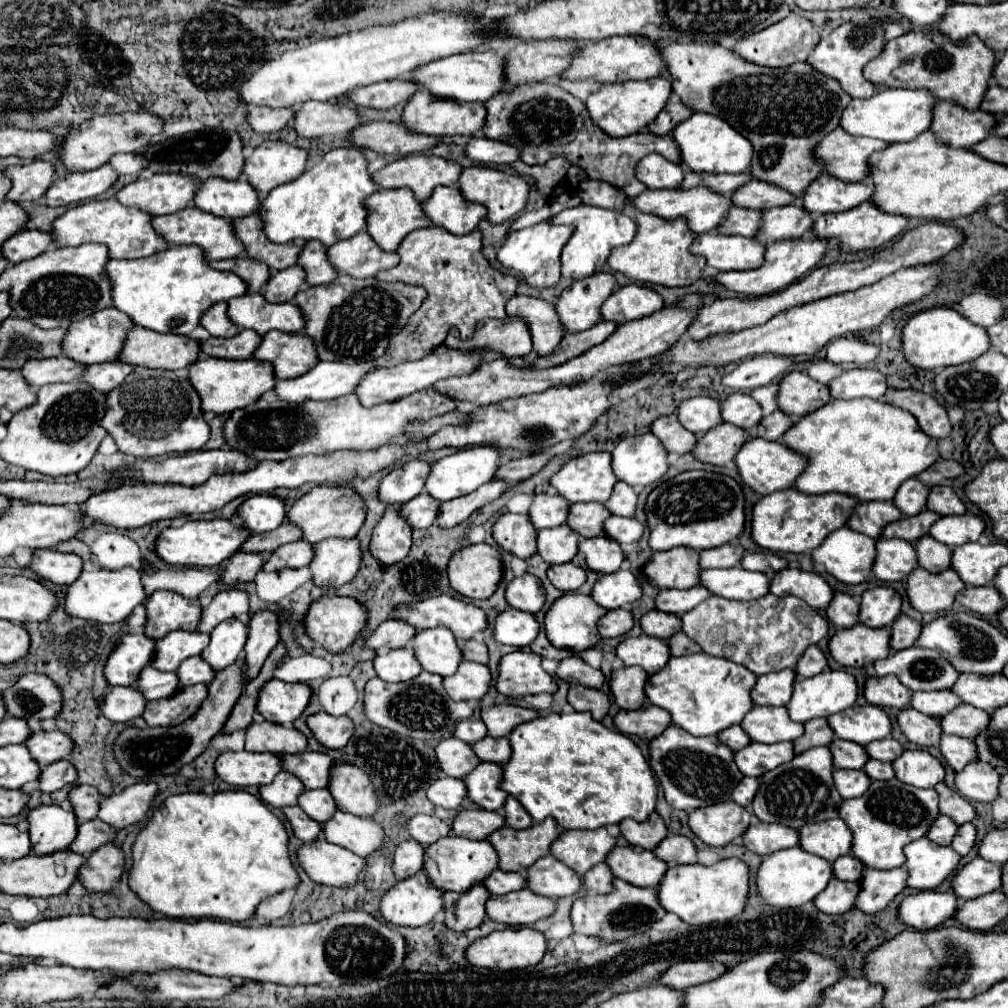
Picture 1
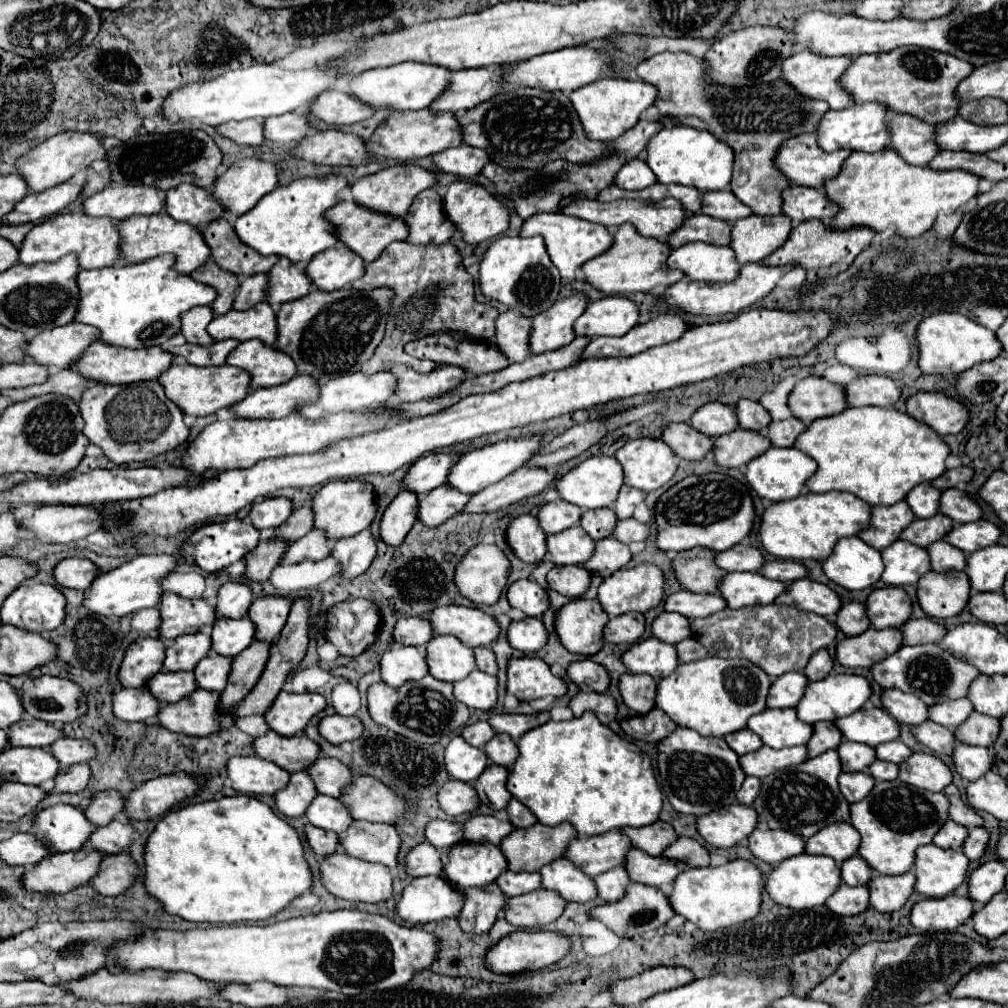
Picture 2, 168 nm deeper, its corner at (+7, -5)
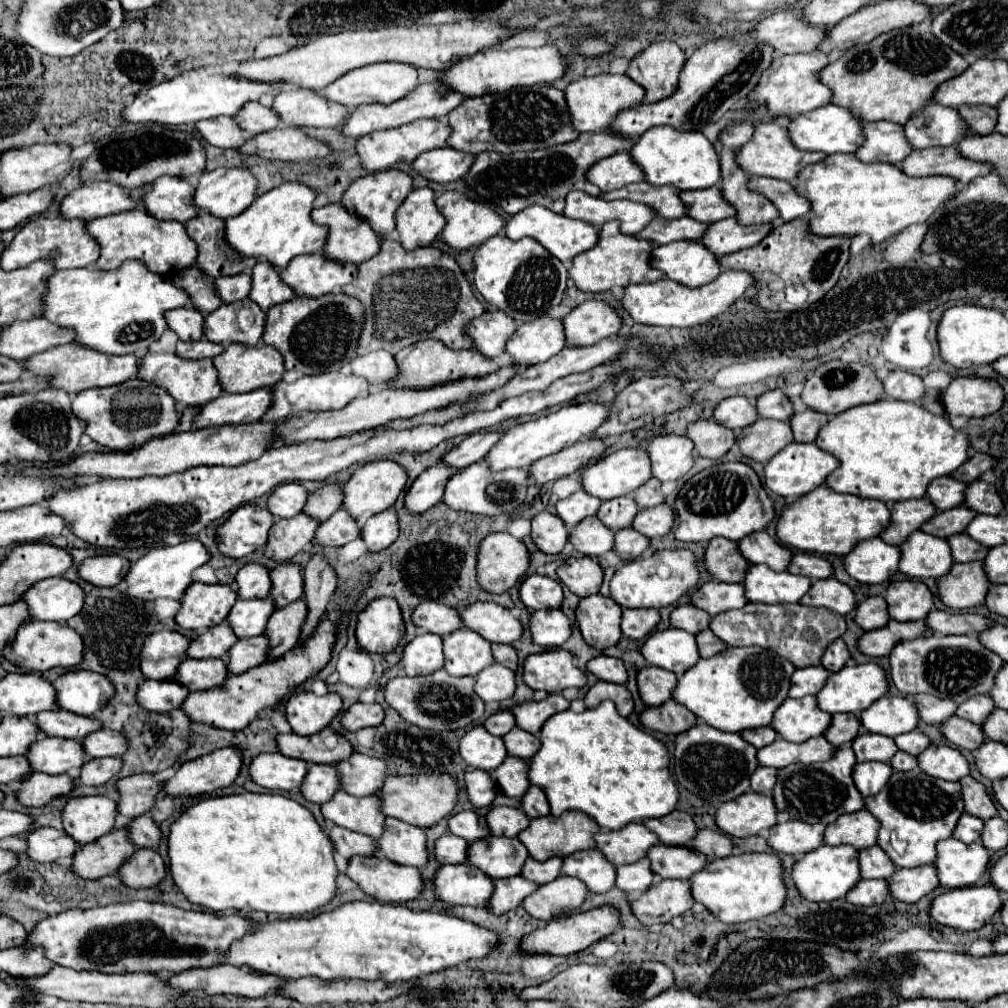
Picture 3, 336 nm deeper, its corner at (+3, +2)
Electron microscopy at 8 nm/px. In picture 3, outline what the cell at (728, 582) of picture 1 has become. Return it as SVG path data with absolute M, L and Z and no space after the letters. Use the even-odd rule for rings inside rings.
M752 564L744 580L748 600L764 604L800 602L800 598L810 590L810 586L812 582L808 576L774 572L766 564Z

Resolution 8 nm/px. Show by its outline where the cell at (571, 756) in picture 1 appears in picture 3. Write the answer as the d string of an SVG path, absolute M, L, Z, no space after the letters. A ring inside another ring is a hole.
M604 700L598 708L584 710L580 714L572 710L554 714L540 730L540 742L540 750L530 760L530 782L540 786L548 796L552 816L560 816L568 810L582 810L602 828L622 830L630 822L666 816L676 808L680 792L670 774L670 756L666 746L622 718L610 700Z

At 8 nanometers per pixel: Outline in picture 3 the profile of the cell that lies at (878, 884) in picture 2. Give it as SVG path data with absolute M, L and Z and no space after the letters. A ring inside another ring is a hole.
M932 864L918 868L898 868L896 876L888 878L890 894L902 902L918 902L922 896L930 894L940 882L938 872Z

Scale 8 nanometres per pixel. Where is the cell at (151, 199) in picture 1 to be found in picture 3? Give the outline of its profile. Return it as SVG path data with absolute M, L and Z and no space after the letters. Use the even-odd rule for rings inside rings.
M92 182L72 190L60 204L60 216L66 220L84 220L120 214L140 208L140 202L128 196L128 190L112 182Z

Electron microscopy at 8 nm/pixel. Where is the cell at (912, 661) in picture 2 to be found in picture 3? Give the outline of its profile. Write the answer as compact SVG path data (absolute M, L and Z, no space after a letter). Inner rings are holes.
M928 636L928 638L914 638L896 644L896 648L890 654L890 674L896 688L906 694L914 696L920 692L932 694L932 696L944 696L948 700L954 700L956 704L962 704L964 700L988 694L994 686L994 678L998 670L1004 666L1004 660L984 648L976 636Z

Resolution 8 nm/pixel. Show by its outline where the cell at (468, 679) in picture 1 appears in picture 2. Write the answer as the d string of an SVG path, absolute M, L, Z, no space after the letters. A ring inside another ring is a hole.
M474 669L466 679L454 683L454 697L470 709L488 711L496 703L498 679Z

